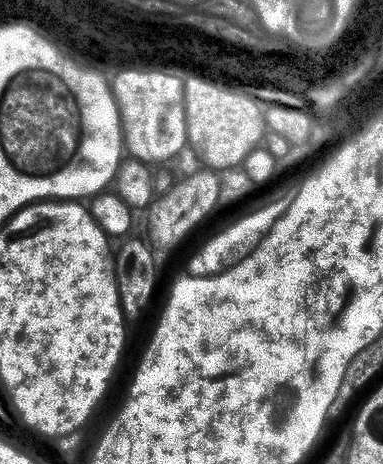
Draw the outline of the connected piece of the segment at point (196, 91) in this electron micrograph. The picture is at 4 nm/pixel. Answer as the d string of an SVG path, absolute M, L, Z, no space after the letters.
M190 80L184 83L185 110L187 111L187 138L190 147L204 160L206 167L211 170L221 168L236 168L242 166L249 154L264 143L265 125L263 123L264 105L254 95L226 83L214 84L211 80Z

